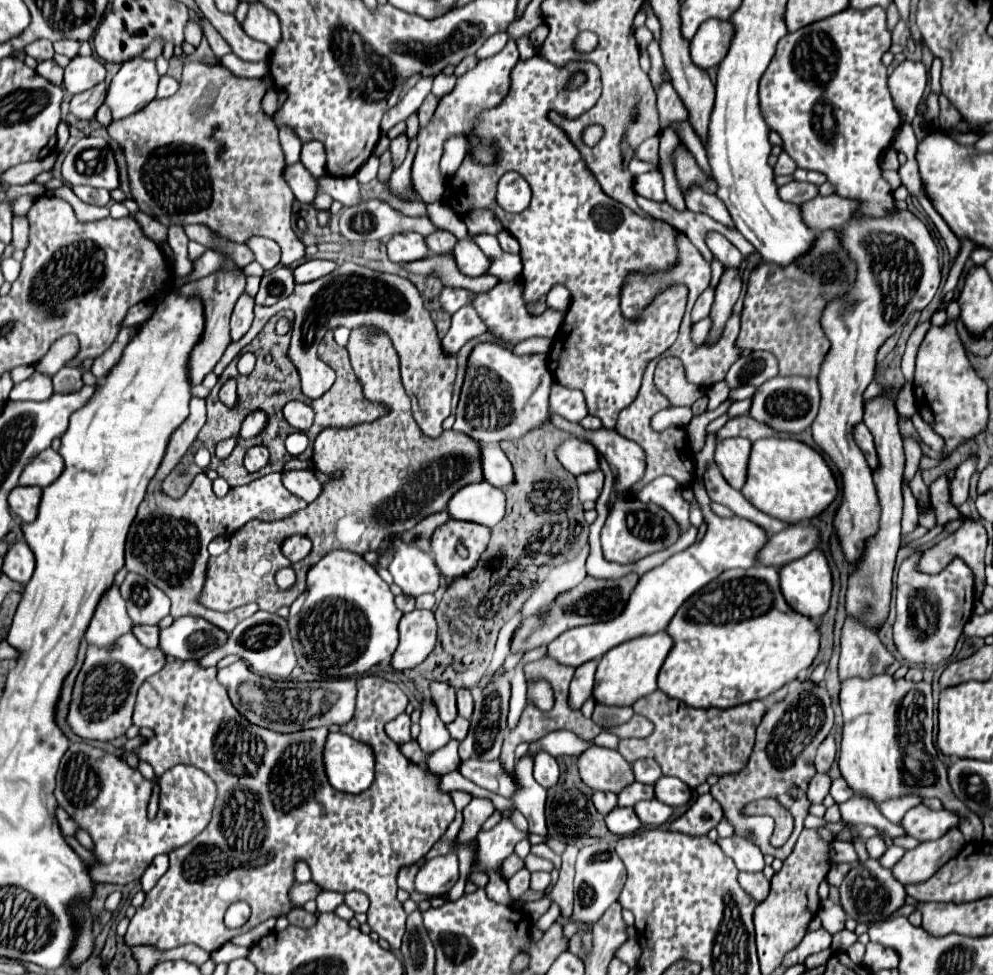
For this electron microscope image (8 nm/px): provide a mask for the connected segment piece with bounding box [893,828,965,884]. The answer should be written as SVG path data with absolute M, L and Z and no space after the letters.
M951 828L939 840L921 842L917 848L907 850L905 856L893 866L893 874L903 884L929 880L943 864L947 864L953 854L957 856L965 846L965 838L959 828Z

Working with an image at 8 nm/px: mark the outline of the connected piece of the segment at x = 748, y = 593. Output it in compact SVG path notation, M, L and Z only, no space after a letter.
M773 566L723 572L685 600L665 632L669 632L673 648L659 670L659 690L695 708L733 708L749 700L765 700L777 688L791 682L801 670L809 668L819 652L817 624L789 608L779 588L777 568Z

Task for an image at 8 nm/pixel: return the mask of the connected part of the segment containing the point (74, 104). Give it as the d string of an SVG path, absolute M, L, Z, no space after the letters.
M101 82L85 92L79 92L73 96L71 100L71 114L75 114L77 118L89 120L95 116L97 108L105 102L105 94L107 94L107 84Z

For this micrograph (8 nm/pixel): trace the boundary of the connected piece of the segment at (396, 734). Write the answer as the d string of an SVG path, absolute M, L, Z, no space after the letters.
M399 714L395 720L391 720L391 722L385 726L385 730L387 730L387 734L389 734L391 740L395 740L397 744L401 744L401 742L409 742L409 740L411 740L409 726L411 726L409 714Z

